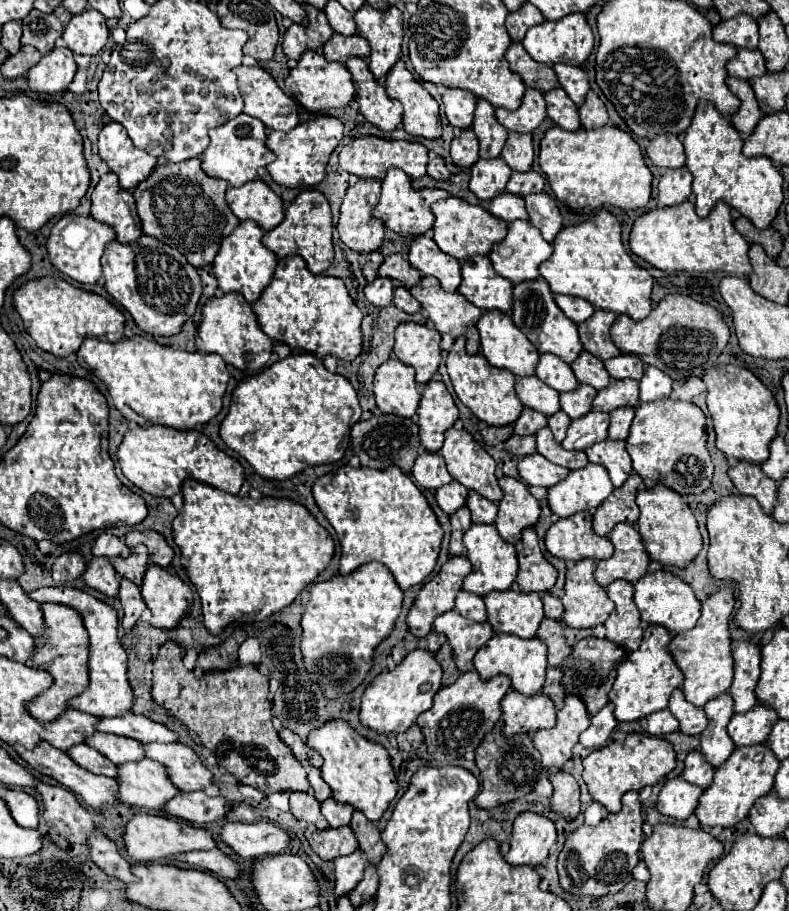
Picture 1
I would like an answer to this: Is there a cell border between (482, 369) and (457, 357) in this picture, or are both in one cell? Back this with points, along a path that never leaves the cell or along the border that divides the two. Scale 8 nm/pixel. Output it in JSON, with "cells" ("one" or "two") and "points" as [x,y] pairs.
{"cells":"one","points":[[479,378]]}

